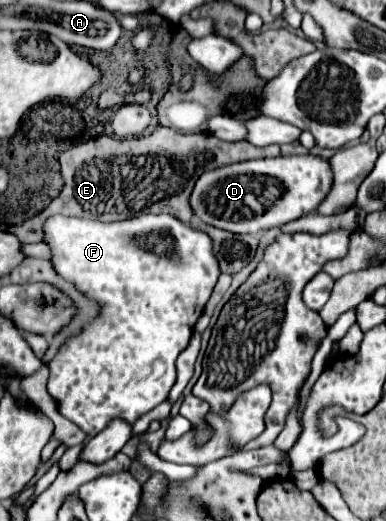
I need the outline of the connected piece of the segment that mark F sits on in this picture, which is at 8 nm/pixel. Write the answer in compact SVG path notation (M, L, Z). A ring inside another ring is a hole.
M144 213L140 217L132 217L126 221L114 221L114 223L102 223L102 221L92 221L92 219L80 219L80 217L66 217L66 215L52 215L44 221L44 243L50 247L50 263L54 267L54 271L68 283L72 283L82 295L86 295L88 299L96 301L100 305L98 315L94 317L94 321L90 321L88 325L84 325L80 329L80 333L70 335L62 347L58 349L56 357L48 363L50 367L50 379L48 379L48 393L54 397L56 405L58 405L58 413L64 415L68 421L76 423L84 433L88 433L90 437L98 435L102 429L108 427L108 423L112 419L124 419L126 423L134 425L134 421L138 417L142 417L144 413L148 413L150 409L154 409L158 403L162 403L174 381L176 381L176 357L186 349L190 335L192 335L192 327L200 317L200 311L204 309L216 279L220 275L220 269L216 265L216 257L212 257L212 241L208 241L206 233L200 233L192 227L188 227L186 223L180 223L176 217L168 217L168 215L150 215Z

